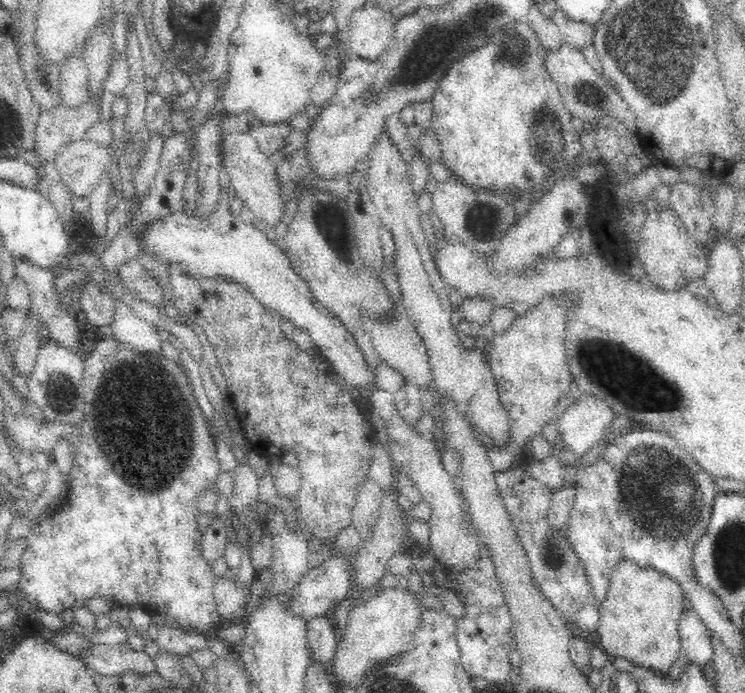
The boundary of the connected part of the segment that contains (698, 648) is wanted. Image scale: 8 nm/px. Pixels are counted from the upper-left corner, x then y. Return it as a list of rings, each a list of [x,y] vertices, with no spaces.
[[[687,608],[682,613],[679,635],[682,640],[681,647],[686,651],[688,660],[702,670],[711,668],[714,656],[712,635],[693,608]]]

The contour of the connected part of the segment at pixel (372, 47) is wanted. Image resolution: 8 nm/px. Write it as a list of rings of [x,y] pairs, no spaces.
[[[366,4],[364,7],[355,10],[348,22],[350,57],[360,57],[364,60],[373,61],[382,56],[393,36],[395,20],[389,11],[379,9],[374,4]]]

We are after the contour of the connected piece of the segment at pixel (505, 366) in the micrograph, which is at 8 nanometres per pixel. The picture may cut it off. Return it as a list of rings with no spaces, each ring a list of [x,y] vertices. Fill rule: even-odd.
[[[546,297],[528,315],[515,319],[504,334],[497,336],[488,349],[491,368],[502,406],[508,413],[510,438],[502,447],[487,448],[495,472],[504,472],[524,456],[528,442],[541,435],[541,428],[558,416],[556,406],[564,396],[574,393],[570,369],[566,364],[566,308],[568,297],[561,303]]]

